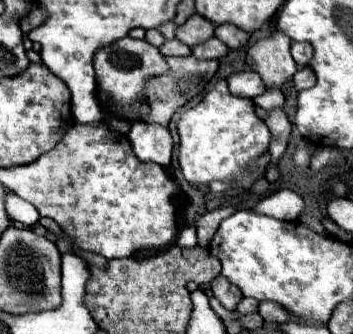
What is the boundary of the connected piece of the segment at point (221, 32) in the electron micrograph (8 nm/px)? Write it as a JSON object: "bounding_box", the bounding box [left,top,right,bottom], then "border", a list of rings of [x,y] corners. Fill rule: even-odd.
{"bounding_box":[215,24,249,48],"border":[[[221,24],[215,28],[215,36],[221,38],[221,42],[225,42],[229,48],[239,48],[243,44],[247,44],[249,40],[249,32],[237,28],[235,24]]]}

